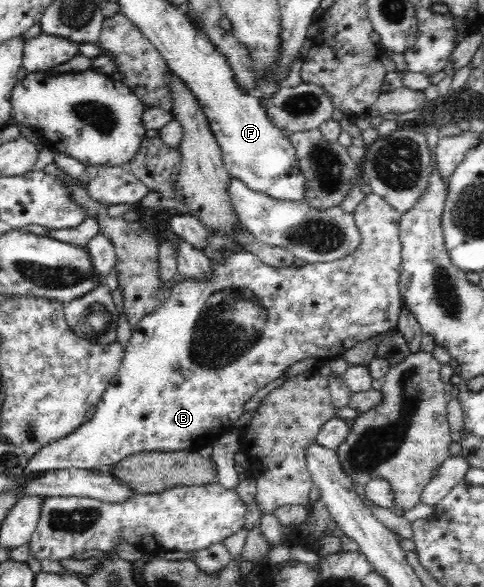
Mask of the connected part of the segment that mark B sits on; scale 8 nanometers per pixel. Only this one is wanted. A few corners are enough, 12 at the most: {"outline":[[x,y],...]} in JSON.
{"outline":[[400,213],[180,277],[23,475],[197,452],[298,361],[395,329]]}

